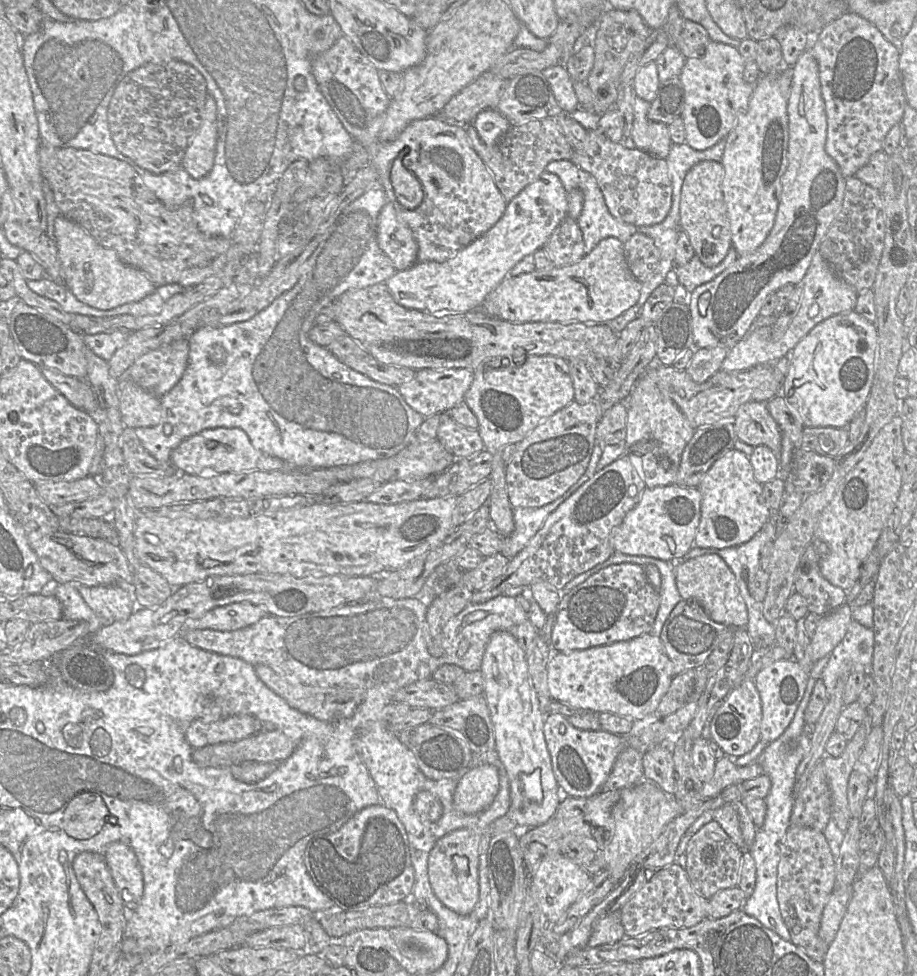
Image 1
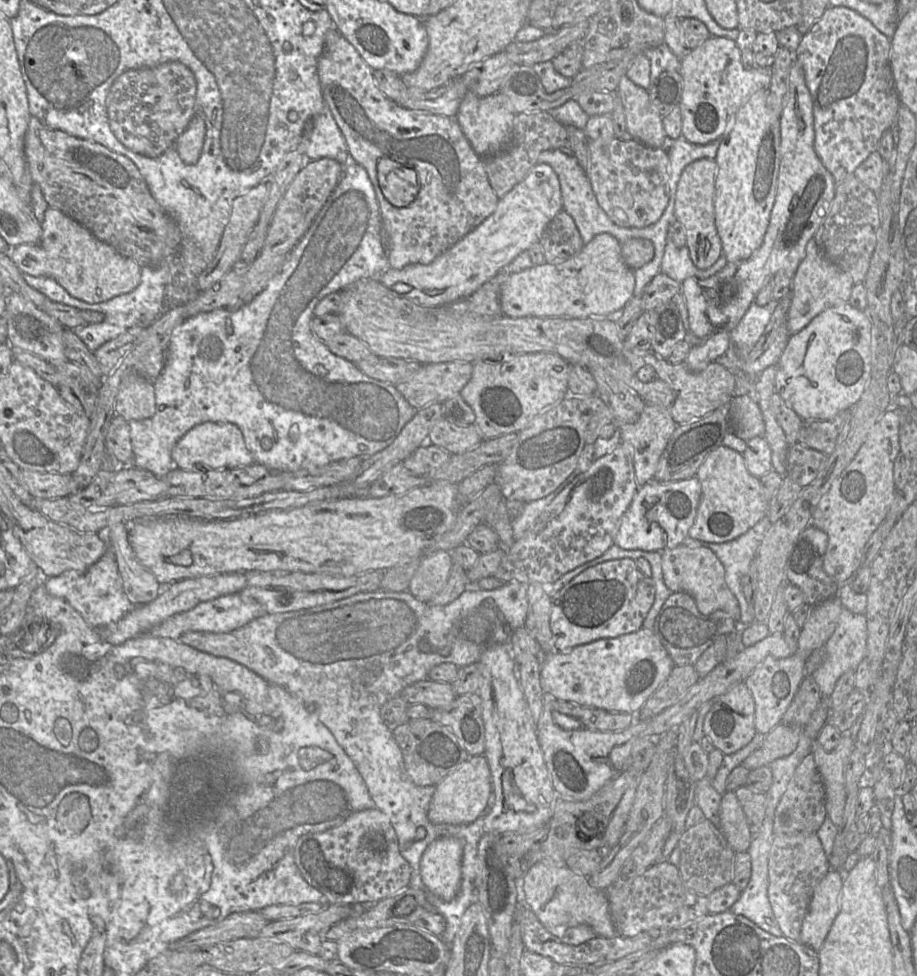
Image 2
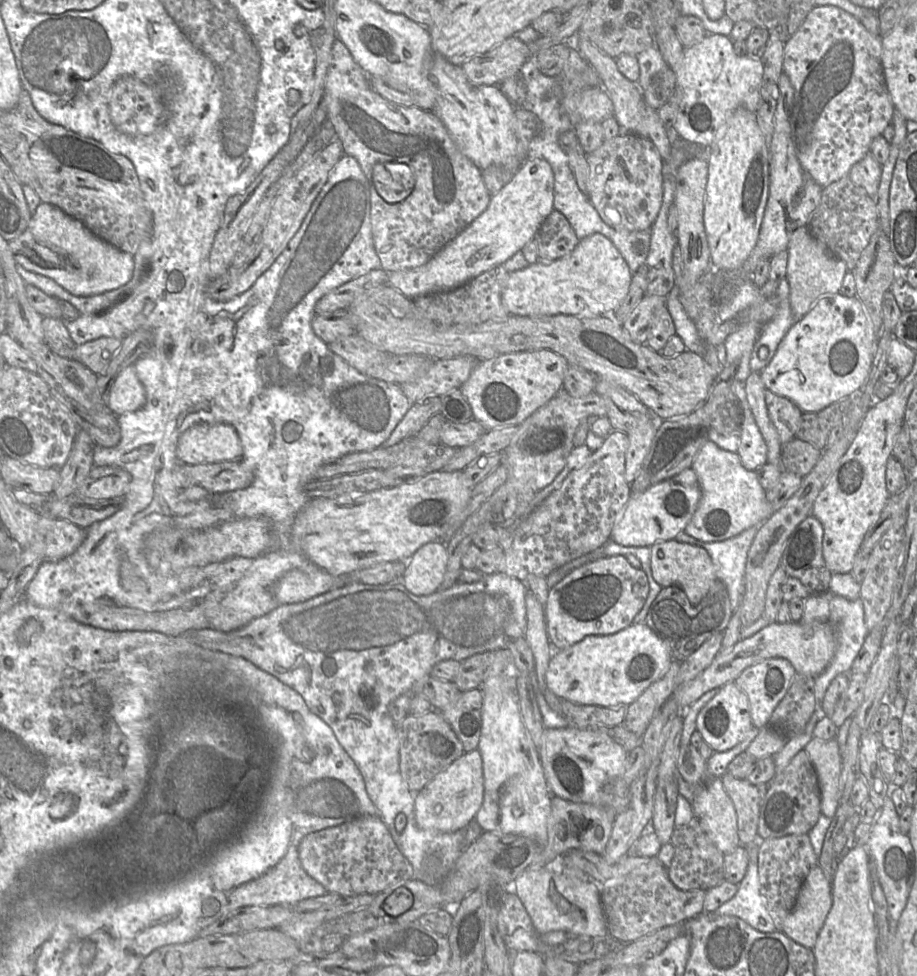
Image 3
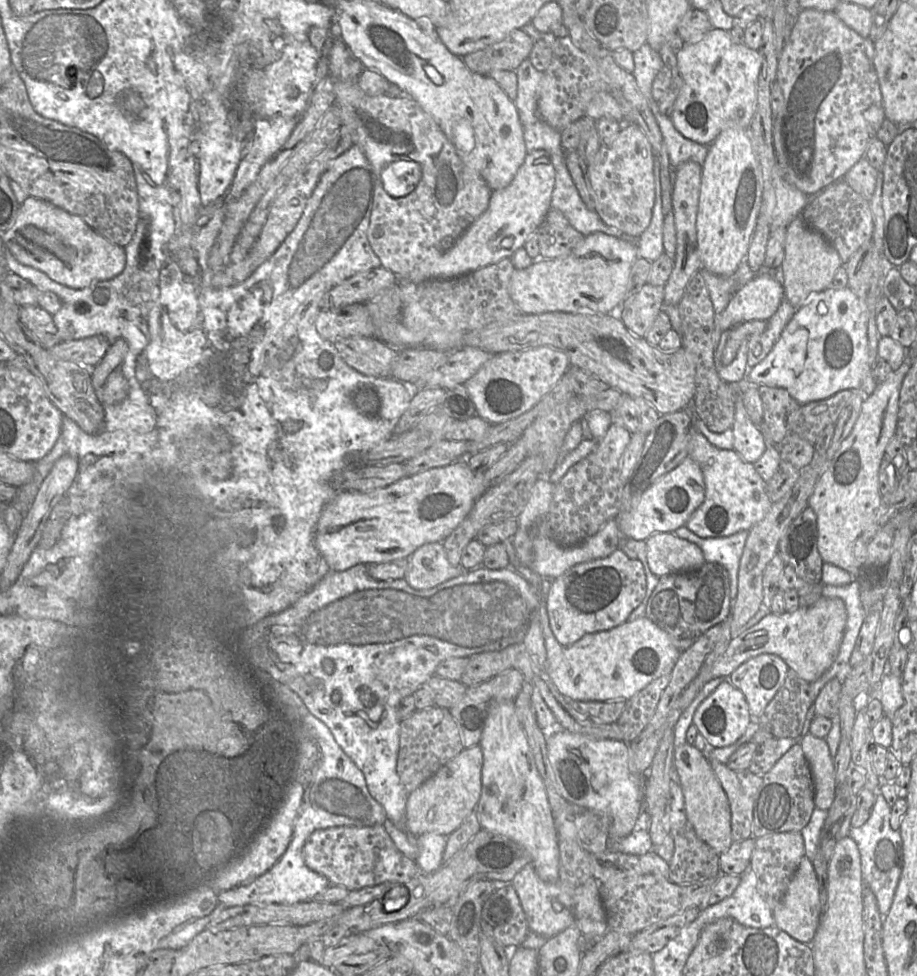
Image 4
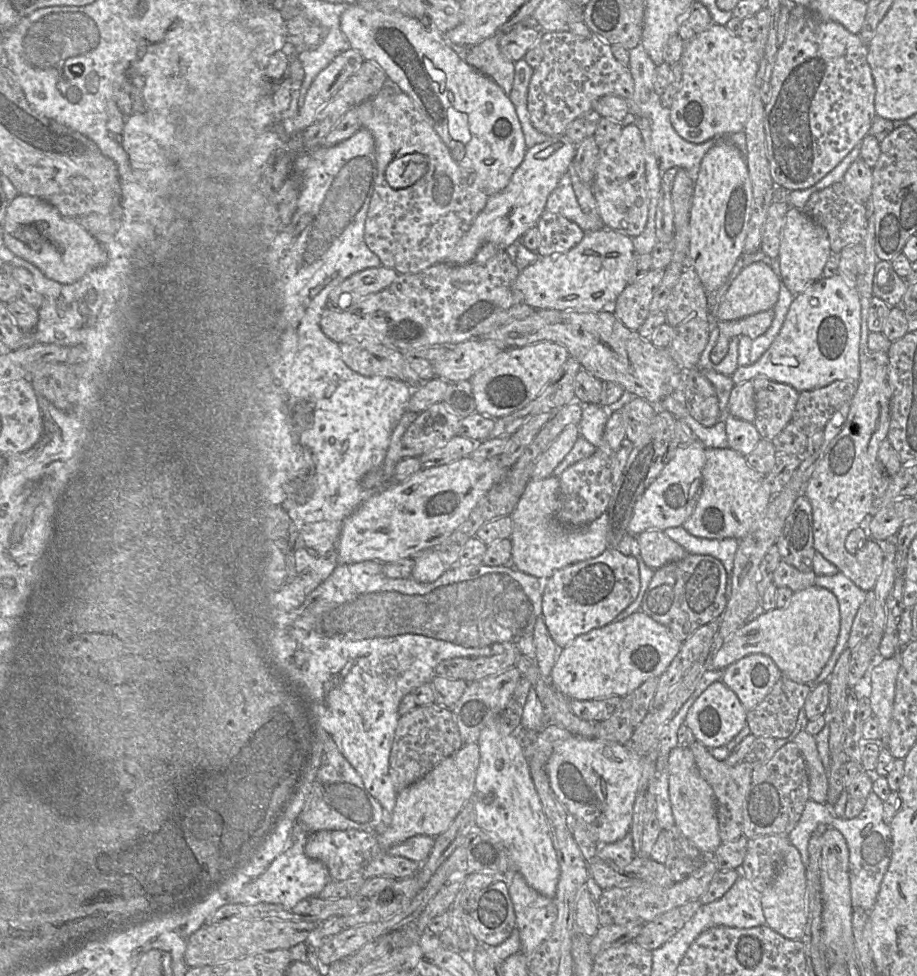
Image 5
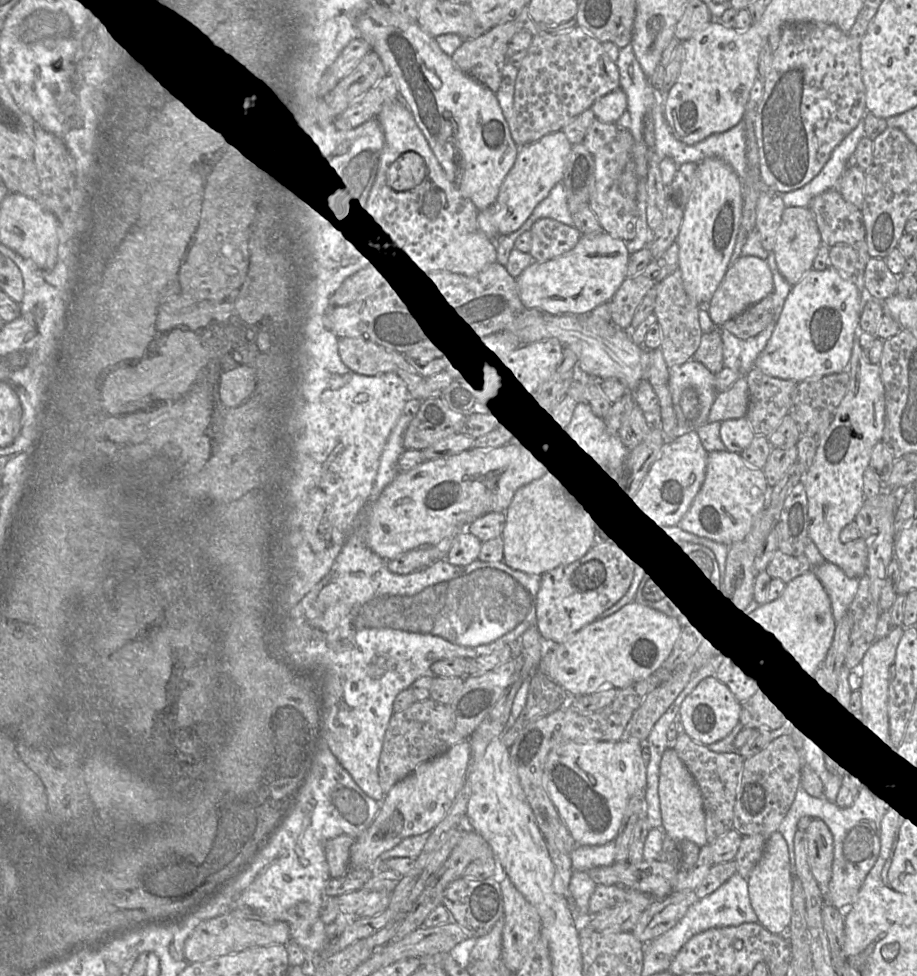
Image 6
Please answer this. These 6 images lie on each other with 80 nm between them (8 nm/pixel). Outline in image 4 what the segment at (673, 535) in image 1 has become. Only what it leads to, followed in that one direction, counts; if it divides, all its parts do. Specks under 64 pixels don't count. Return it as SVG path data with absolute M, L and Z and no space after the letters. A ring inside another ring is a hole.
M687 456L678 466L647 489L635 507L631 507L628 512L619 513L616 522L624 538L646 541L655 533L673 533L677 528L684 526L704 498L705 483L702 469L690 456Z

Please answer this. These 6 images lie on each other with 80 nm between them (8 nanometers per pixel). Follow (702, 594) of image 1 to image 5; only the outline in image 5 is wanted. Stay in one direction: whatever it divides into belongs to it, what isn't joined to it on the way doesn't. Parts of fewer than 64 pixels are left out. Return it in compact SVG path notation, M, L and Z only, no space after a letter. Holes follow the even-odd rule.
M648 530L636 536L645 564L656 570L668 563L683 559L688 553L661 530Z

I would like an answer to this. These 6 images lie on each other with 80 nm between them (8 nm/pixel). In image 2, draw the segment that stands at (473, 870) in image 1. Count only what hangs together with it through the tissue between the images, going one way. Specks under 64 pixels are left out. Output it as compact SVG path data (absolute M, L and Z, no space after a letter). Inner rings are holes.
M441 837L425 850L421 876L427 889L443 901L453 900L462 884L463 842L456 837Z

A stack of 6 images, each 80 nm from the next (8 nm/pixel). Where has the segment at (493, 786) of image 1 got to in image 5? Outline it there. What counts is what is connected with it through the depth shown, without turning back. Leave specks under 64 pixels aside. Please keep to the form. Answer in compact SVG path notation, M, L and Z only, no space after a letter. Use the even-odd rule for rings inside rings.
M464 744L456 753L438 763L419 781L399 792L391 813L390 825L378 833L379 845L383 849L388 849L416 835L435 838L447 831L464 804L475 793L479 764L478 744Z

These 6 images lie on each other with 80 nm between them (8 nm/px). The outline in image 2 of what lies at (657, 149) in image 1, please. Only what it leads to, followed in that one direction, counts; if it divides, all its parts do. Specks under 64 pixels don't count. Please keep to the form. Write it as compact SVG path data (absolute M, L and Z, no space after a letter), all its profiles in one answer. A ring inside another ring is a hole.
M624 75L615 94L620 98L624 108L626 132L646 146L664 148L668 137L662 117L653 111L647 90L637 86Z

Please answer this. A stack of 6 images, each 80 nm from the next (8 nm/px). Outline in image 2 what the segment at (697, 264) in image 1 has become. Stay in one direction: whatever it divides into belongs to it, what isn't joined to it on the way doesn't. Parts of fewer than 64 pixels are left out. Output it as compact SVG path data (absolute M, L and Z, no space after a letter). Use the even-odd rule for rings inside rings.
M668 231L668 239L661 261L661 273L669 276L679 284L690 277L707 279L721 271L727 264L727 259L722 255L710 268L698 269L689 256L688 248L677 247L669 239Z

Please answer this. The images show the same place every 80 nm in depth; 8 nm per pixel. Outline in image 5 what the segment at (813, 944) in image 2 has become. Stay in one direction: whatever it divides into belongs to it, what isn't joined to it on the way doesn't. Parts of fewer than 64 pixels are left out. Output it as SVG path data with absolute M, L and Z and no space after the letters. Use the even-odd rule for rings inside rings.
M789 845L780 871L774 880L761 892L761 904L766 926L783 937L810 943L806 865L802 861L800 852L793 845Z

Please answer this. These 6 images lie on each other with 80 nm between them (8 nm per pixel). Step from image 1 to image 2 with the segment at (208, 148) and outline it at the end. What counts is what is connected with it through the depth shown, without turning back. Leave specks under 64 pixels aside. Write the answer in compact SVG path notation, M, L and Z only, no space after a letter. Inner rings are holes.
M196 114L175 143L179 157L184 163L188 165L197 163L203 149L205 134L204 118Z

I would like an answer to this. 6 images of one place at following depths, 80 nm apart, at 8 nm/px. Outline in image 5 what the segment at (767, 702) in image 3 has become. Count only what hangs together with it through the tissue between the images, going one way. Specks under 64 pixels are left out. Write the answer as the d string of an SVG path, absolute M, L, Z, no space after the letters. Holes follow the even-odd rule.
M750 654L726 667L721 682L737 695L745 710L750 711L764 700L782 676L769 656Z

